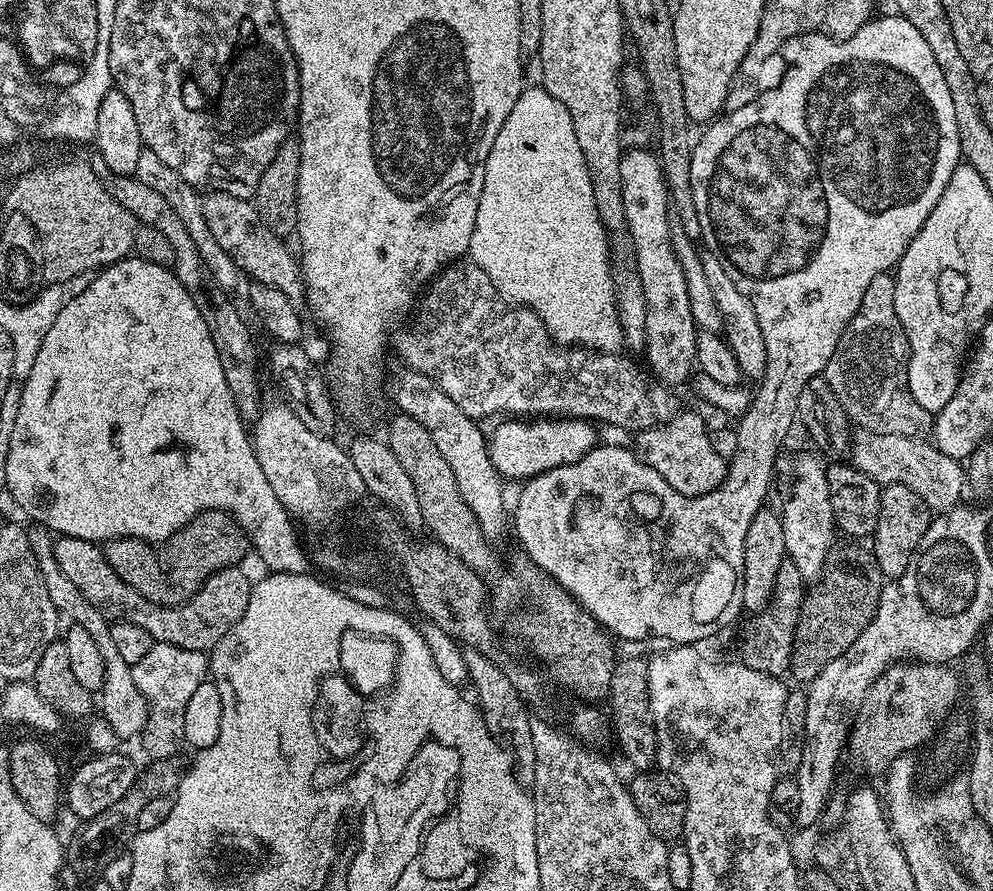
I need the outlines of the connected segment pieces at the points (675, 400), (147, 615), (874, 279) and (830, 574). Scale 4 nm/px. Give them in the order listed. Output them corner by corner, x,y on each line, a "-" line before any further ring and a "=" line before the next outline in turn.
453,262
443,269
427,285
426,291
419,297
411,316
412,321
397,336
395,333
394,348
396,344
397,354
408,363
405,365
411,371
426,374
426,378
433,380
438,386
438,390
442,390
442,394
446,394
446,398
450,398
450,402
454,402
454,406
458,406
458,410
462,410
462,414
466,414
471,420
480,422
483,421
483,416
496,416
499,412
508,412
504,414
512,418
575,418
589,422
603,422
604,424
622,426
630,434
635,434
642,428
653,428
659,424
670,422
682,410
679,398
672,393
675,391
671,387
649,378
642,370
642,373
640,373
639,368
632,361
627,360
627,358
630,359
627,355
614,352
597,352
579,346
557,344
549,335
543,322
537,318
536,313
528,308
509,304
503,296
496,293
496,288
490,282
490,278
486,278
486,274
474,263
=
60,536
53,543
52,549
58,566
62,566
62,574
66,574
66,578
70,578
70,582
74,582
74,586
78,586
78,590
82,590
86,602
94,605
101,614
108,617
109,621
121,620
122,622
134,622
134,626
142,626
142,630
146,630
146,634
150,634
150,638
157,644
169,644
178,646
182,650
211,653
212,649
224,639
225,634
240,621
246,610
246,602
250,602
253,581
248,580
247,574
240,566
224,568
220,572
215,572
186,603
169,606
155,604
142,598
142,594
138,594
138,590
134,590
134,586
122,582
122,578
118,578
118,574
114,574
114,566
110,566
110,562
104,556
104,548
99,543
82,538
=
880,272
877,276
872,276
868,280
868,285
863,285
862,302
858,306
858,310
854,314
854,318
850,318
850,322
844,327
844,332
840,336
838,346
834,350
834,354
830,358
830,362
823,370
824,381
830,386
830,390
834,390
834,394
838,398
838,402
842,402
842,406
846,410
849,421
853,425
861,424
864,432
877,432
878,434
896,434
910,437
919,437
924,432
927,433
934,423
933,413
922,410
922,406
918,406
918,402
914,402
914,394
910,394
910,386
908,385
908,339
902,330
902,322
898,318
898,310
894,310
894,286
896,285
895,275
=
859,543
846,544
845,548
833,547
819,580
805,591
788,667
790,676
796,680
812,681
826,662
834,662
834,658
846,654
858,642
858,634
870,626
878,610
886,578
876,557
867,547
859,548

